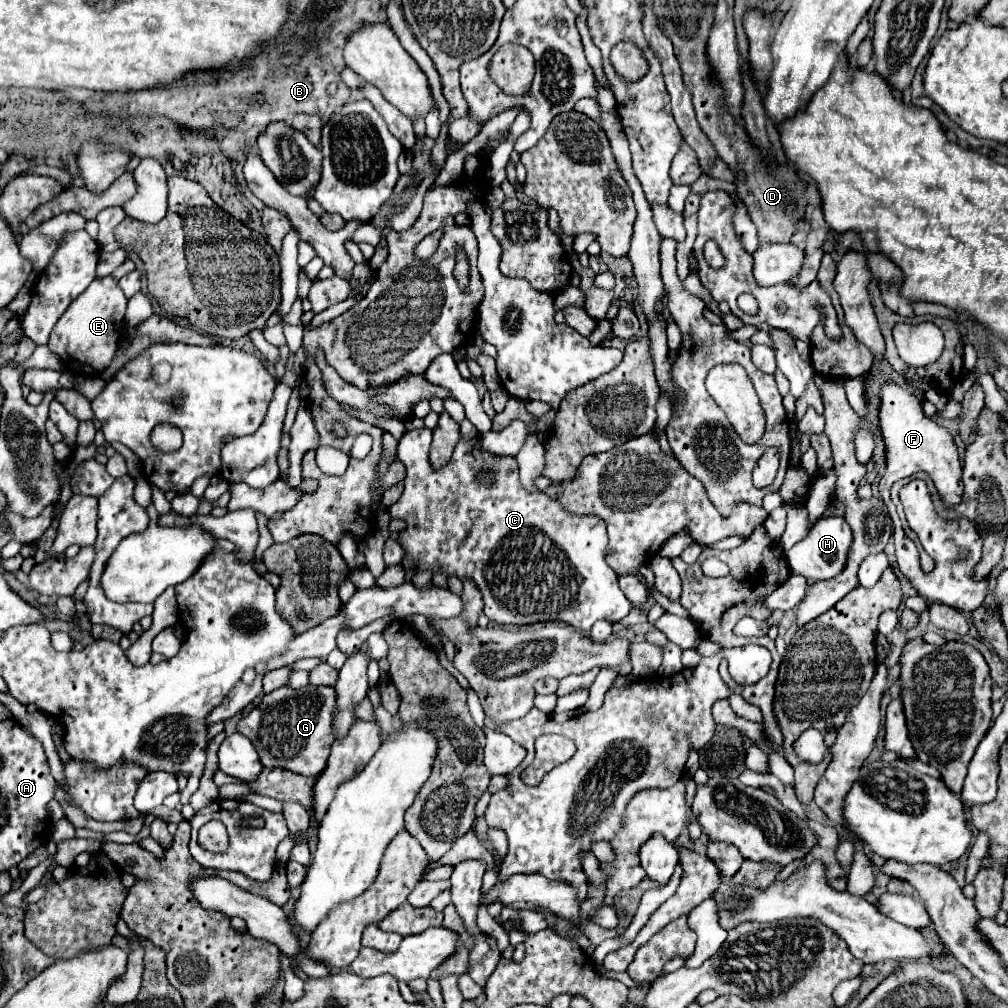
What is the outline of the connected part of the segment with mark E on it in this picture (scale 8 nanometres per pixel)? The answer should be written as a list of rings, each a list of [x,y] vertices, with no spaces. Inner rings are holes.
[[[112,276],[96,278],[84,294],[80,294],[60,316],[56,322],[56,328],[52,330],[48,348],[66,364],[68,354],[68,366],[86,376],[94,376],[98,372],[98,366],[108,366],[112,362],[118,344],[126,334],[125,312],[128,298],[118,286],[118,280]]]

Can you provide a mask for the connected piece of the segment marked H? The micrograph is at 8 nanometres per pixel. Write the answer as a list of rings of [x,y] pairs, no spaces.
[[[826,516],[826,518],[820,518],[810,528],[810,532],[806,534],[804,540],[794,544],[786,552],[786,562],[788,562],[792,574],[802,574],[810,584],[818,582],[818,580],[828,580],[842,572],[850,544],[852,544],[852,530],[846,524],[846,520],[842,516]]]

